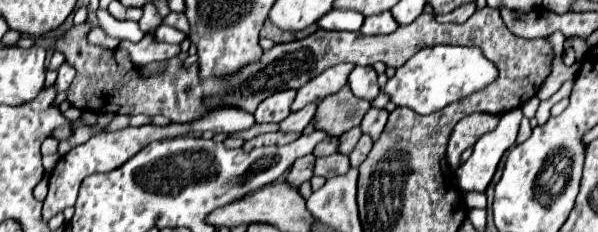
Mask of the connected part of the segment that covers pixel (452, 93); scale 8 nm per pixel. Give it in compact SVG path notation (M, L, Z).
M434 45L418 51L402 67L396 69L394 77L388 79L382 93L390 97L396 107L408 107L420 115L434 113L462 97L472 95L474 91L484 89L498 77L498 71L492 61L488 61L476 47L452 47L452 45Z

